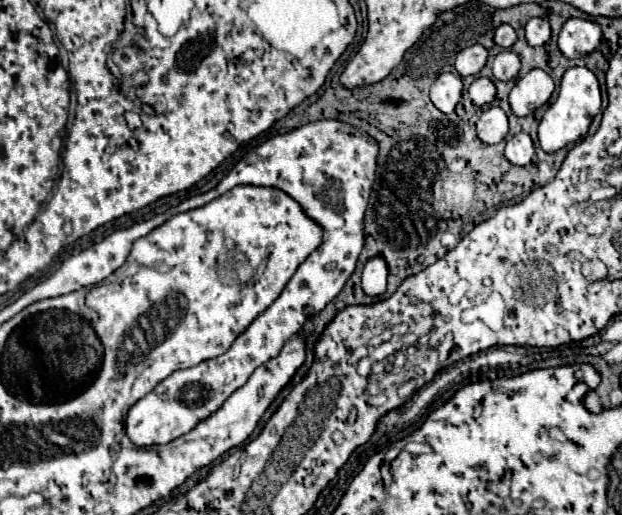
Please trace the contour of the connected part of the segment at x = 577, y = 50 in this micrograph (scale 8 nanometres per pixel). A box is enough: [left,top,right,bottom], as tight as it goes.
[559,20,601,58]

